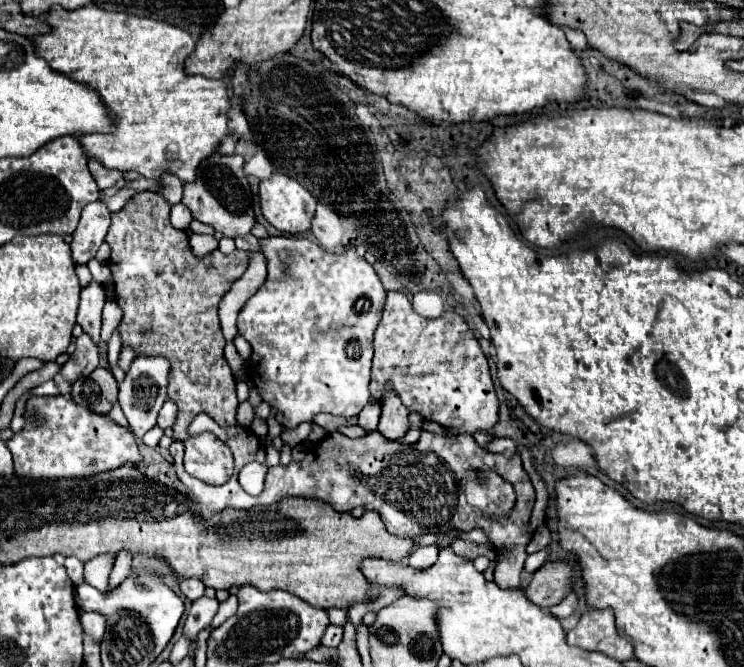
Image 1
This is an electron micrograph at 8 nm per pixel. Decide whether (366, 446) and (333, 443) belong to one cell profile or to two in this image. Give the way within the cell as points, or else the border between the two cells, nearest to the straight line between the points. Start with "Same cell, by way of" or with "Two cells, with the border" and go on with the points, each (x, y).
Same cell, by way of (350, 447)

